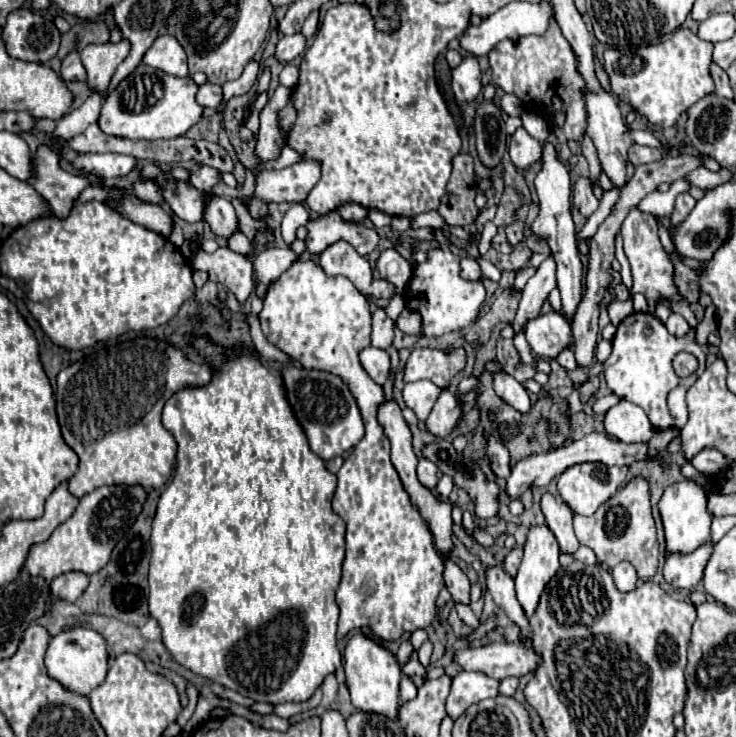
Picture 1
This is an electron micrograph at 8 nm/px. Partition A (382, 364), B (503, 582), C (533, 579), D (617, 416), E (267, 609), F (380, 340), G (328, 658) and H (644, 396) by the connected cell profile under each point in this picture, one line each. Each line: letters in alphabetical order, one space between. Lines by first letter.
A
B
C
D
E G
F
H

